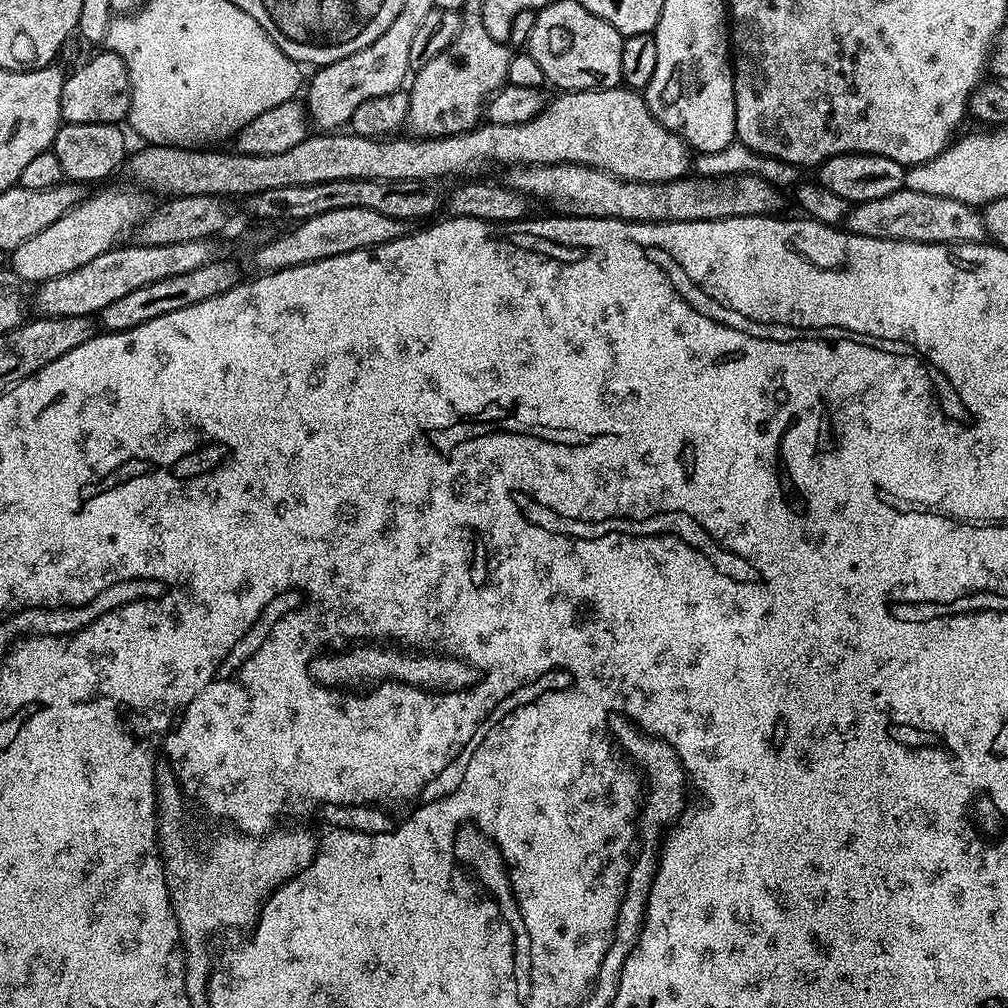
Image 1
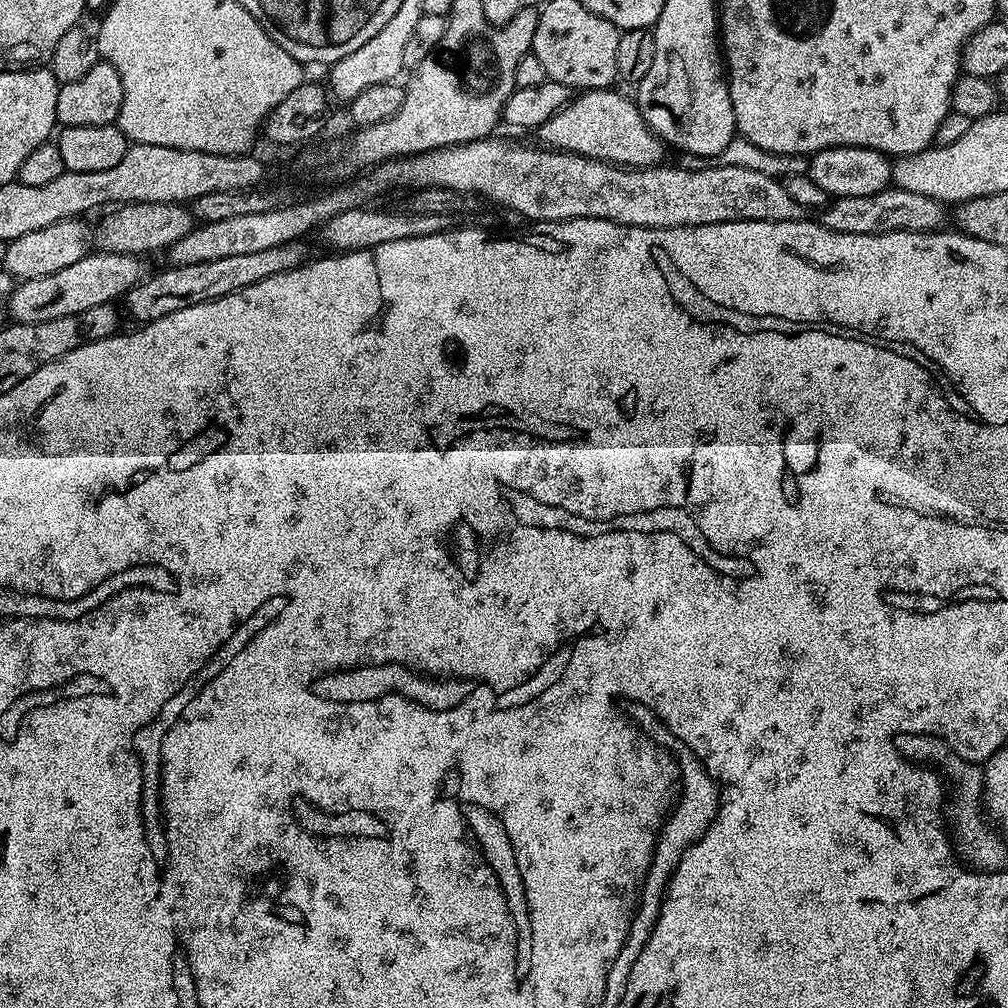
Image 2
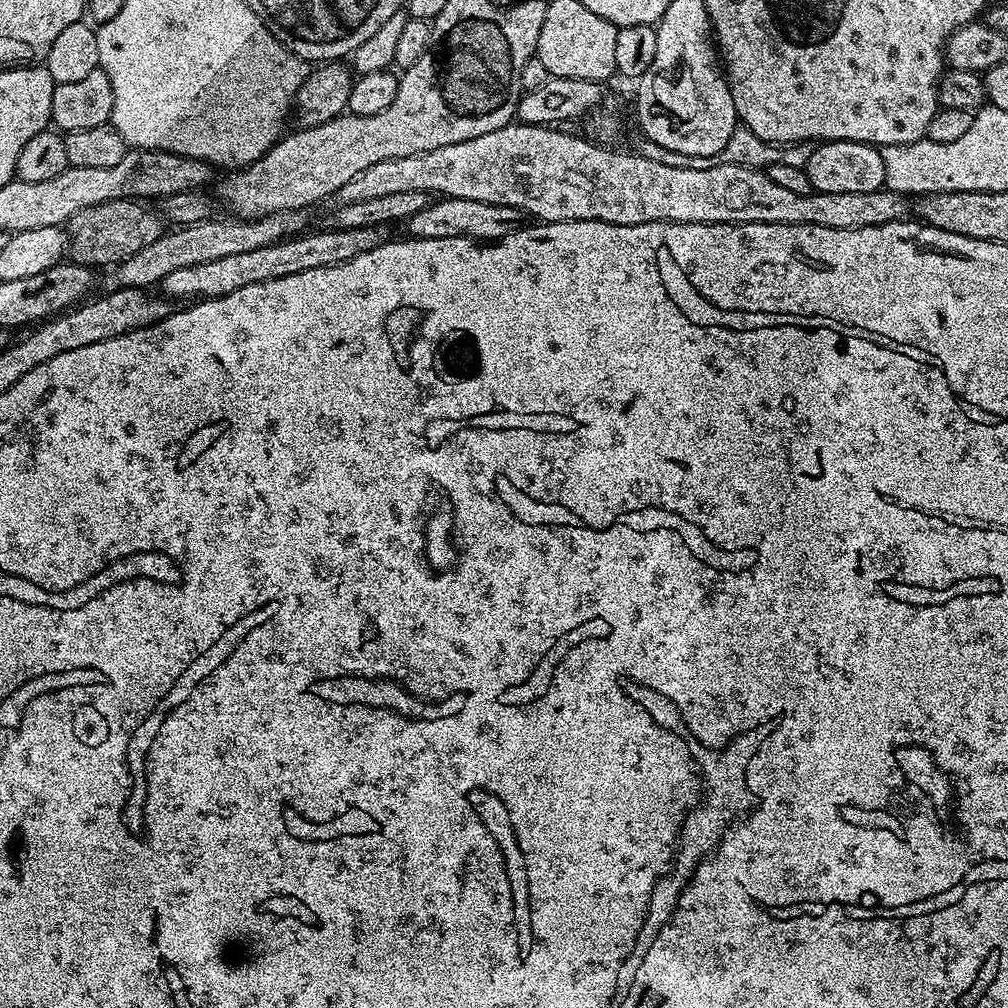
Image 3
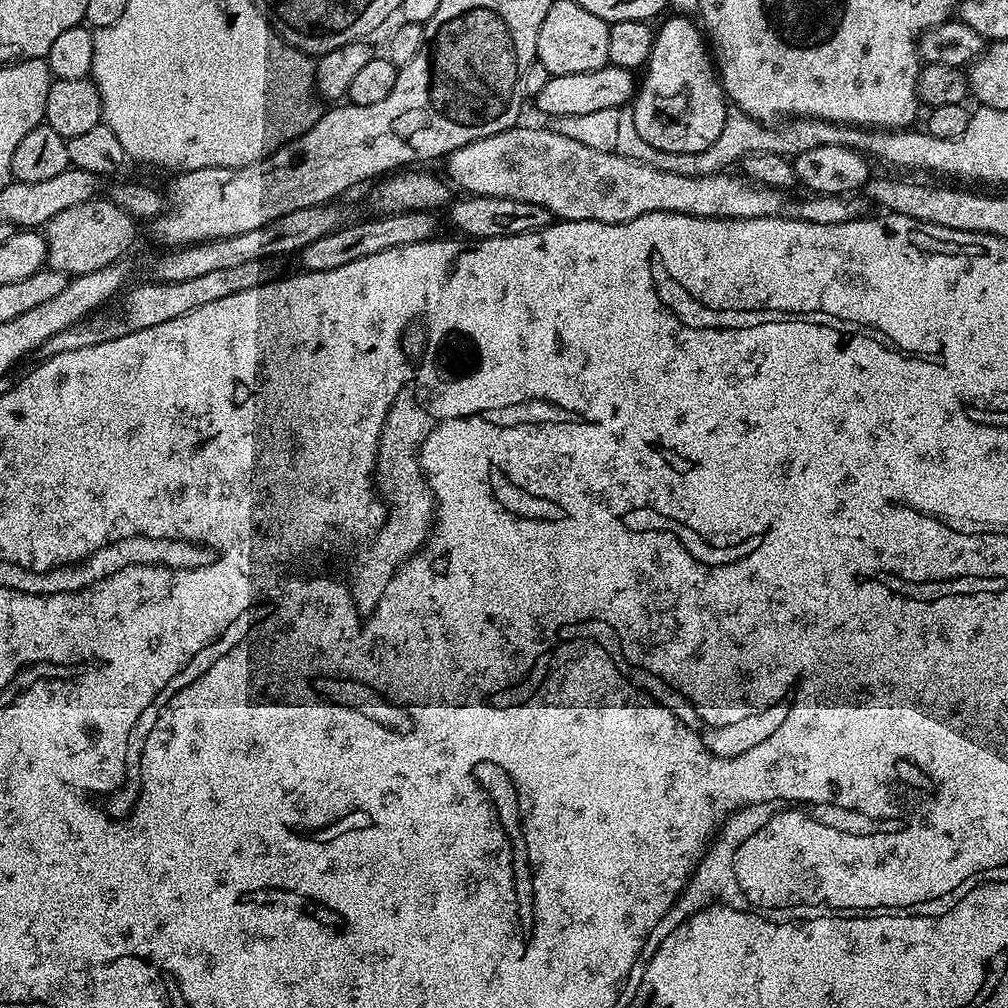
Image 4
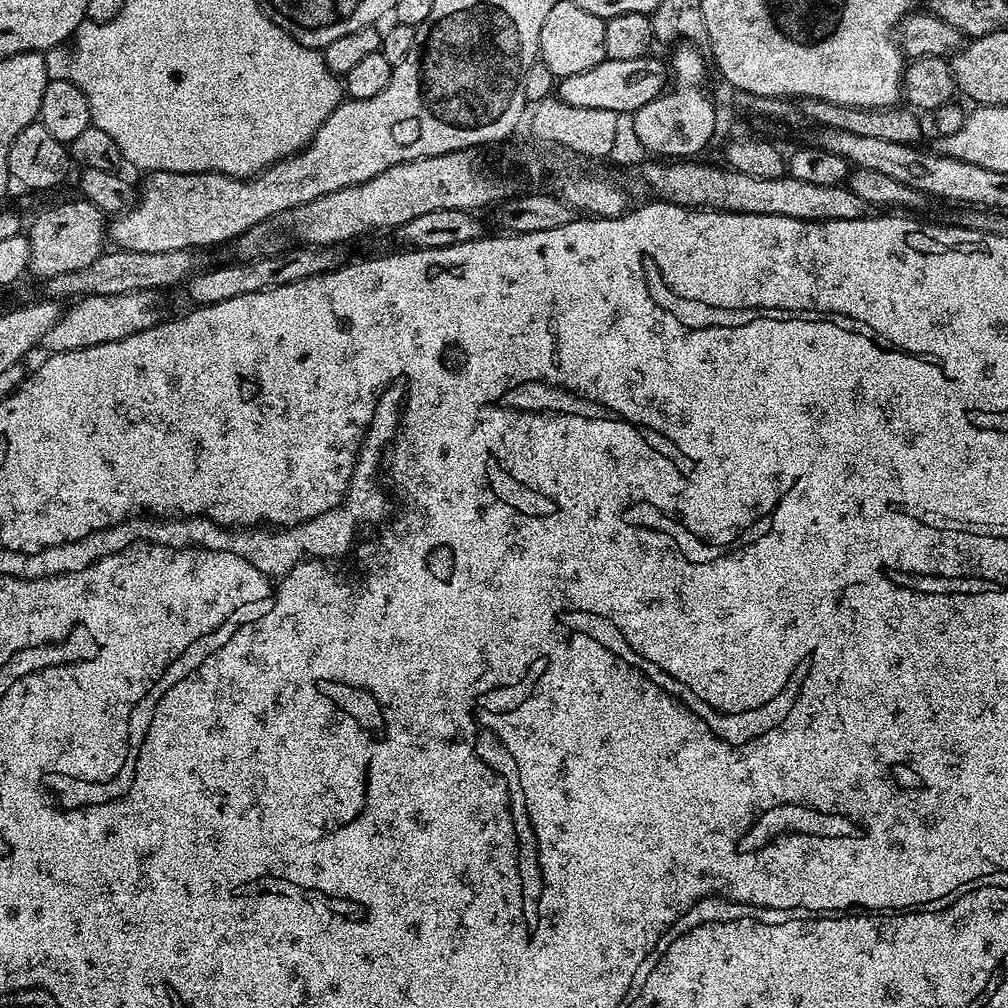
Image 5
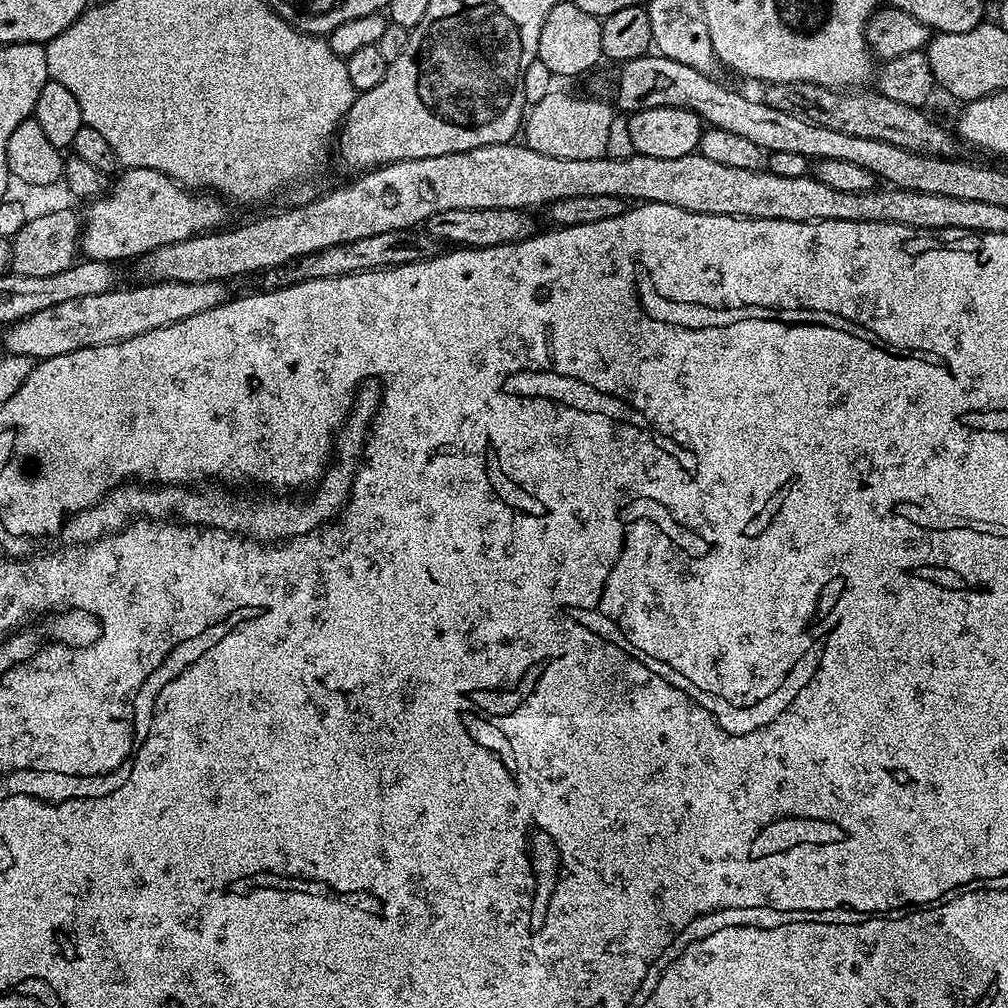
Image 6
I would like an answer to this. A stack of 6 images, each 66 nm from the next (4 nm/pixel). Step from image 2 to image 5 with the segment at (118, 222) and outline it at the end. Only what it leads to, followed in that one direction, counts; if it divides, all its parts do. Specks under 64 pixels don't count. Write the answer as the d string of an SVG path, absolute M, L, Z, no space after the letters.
M75 198L76 200L64 200L45 212L36 216L36 225L26 232L28 245L30 246L30 258L28 259L28 272L31 275L47 278L54 274L70 274L70 270L83 270L90 266L106 250L106 213L98 210L89 200Z

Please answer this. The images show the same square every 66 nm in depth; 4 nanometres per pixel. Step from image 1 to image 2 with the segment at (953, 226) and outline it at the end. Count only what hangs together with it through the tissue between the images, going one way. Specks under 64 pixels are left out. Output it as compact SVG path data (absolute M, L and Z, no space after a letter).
M890 186L878 194L862 194L862 198L846 198L837 196L819 209L818 220L824 227L842 234L882 234L883 232L935 232L943 229L945 205L934 198L926 198L926 194L910 194L910 190L902 190Z

